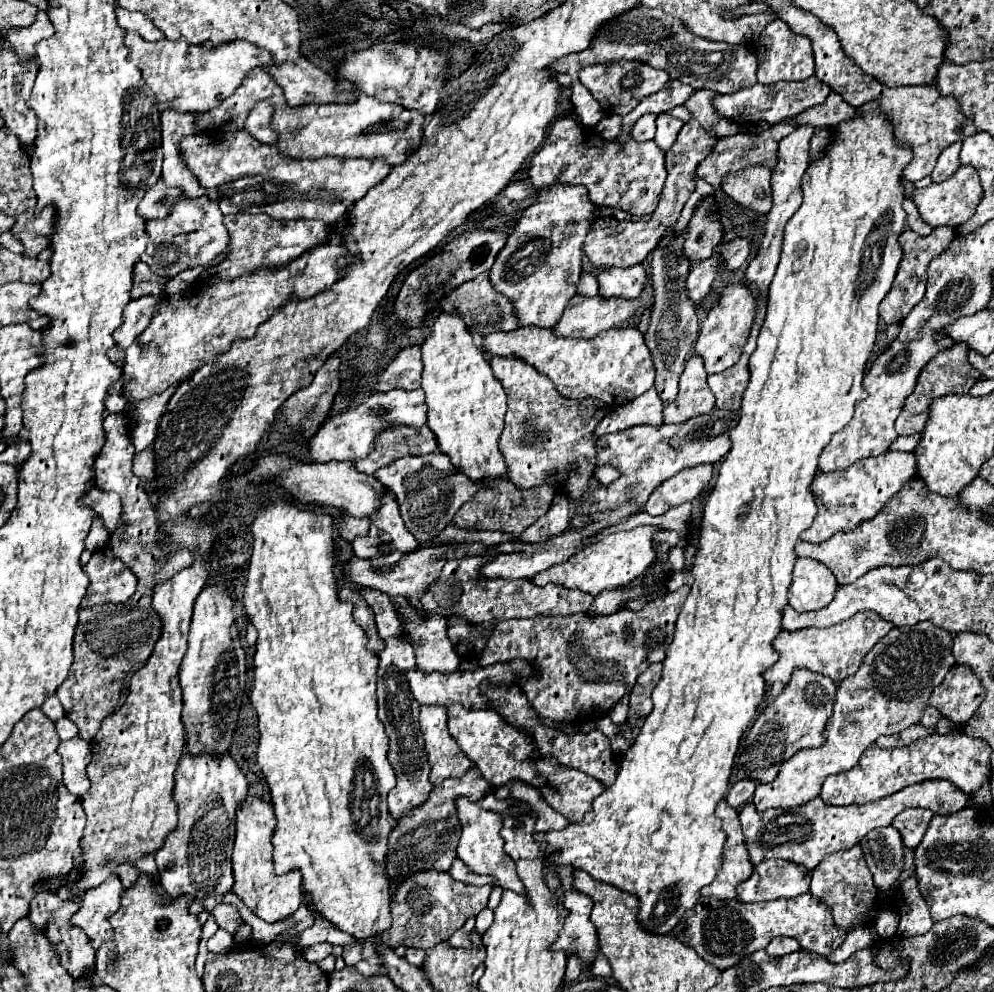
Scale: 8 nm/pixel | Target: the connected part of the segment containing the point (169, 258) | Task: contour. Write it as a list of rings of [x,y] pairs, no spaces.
[[[183,194],[181,200],[173,200],[173,204],[169,206],[167,218],[149,220],[147,232],[149,244],[141,260],[153,270],[153,274],[167,278],[173,278],[189,268],[211,264],[227,248],[229,242],[227,228],[223,226],[223,214],[217,202],[209,200],[207,196],[189,198]]]

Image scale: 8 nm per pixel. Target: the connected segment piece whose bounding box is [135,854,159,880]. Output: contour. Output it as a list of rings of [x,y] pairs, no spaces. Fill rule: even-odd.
[[[149,854],[149,856],[143,856],[141,860],[135,862],[135,868],[139,872],[147,872],[153,876],[153,880],[159,880],[159,874],[157,874],[157,864],[155,864],[155,856]]]

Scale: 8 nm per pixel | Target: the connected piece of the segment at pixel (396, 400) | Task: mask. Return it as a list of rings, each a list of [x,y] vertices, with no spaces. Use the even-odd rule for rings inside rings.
[[[389,390],[389,392],[377,392],[369,396],[363,404],[357,408],[339,414],[331,420],[327,420],[317,434],[311,440],[311,458],[315,462],[331,462],[331,460],[361,460],[373,452],[377,436],[391,426],[405,424],[411,428],[421,428],[425,426],[427,420],[427,408],[425,408],[425,396],[419,390]]]

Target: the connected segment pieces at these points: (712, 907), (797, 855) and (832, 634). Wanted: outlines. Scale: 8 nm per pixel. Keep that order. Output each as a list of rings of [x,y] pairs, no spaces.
[[[807,892],[791,900],[769,900],[755,904],[745,904],[739,900],[699,898],[697,908],[685,912],[671,934],[677,936],[683,944],[693,946],[693,950],[715,968],[727,970],[739,964],[739,960],[745,956],[763,950],[769,940],[777,936],[791,936],[801,944],[803,950],[829,956],[843,944],[851,930],[853,928],[837,928],[837,924],[833,924],[833,916],[829,916],[829,908],[825,908],[825,904]]]
[[[925,780],[921,784],[913,784],[895,792],[893,796],[885,796],[881,800],[869,804],[851,804],[851,806],[831,806],[817,800],[809,804],[801,804],[797,808],[769,808],[765,812],[757,812],[755,804],[745,804],[739,812],[739,820],[743,826],[745,842],[749,848],[749,858],[753,864],[759,864],[769,858],[785,858],[797,864],[805,864],[807,868],[815,868],[827,854],[837,850],[847,850],[853,844],[859,844],[867,832],[873,828],[889,826],[891,820],[903,812],[905,808],[929,808],[935,814],[953,814],[969,804],[969,796],[961,792],[961,788],[953,788],[949,780]]]
[[[859,612],[849,620],[833,624],[829,628],[807,628],[807,630],[781,630],[773,640],[773,648],[779,652],[779,660],[765,672],[767,684],[781,682],[785,684],[791,678],[795,668],[807,668],[811,672],[829,676],[833,682],[839,682],[857,672],[863,656],[893,628],[891,622],[883,620],[875,612]]]

